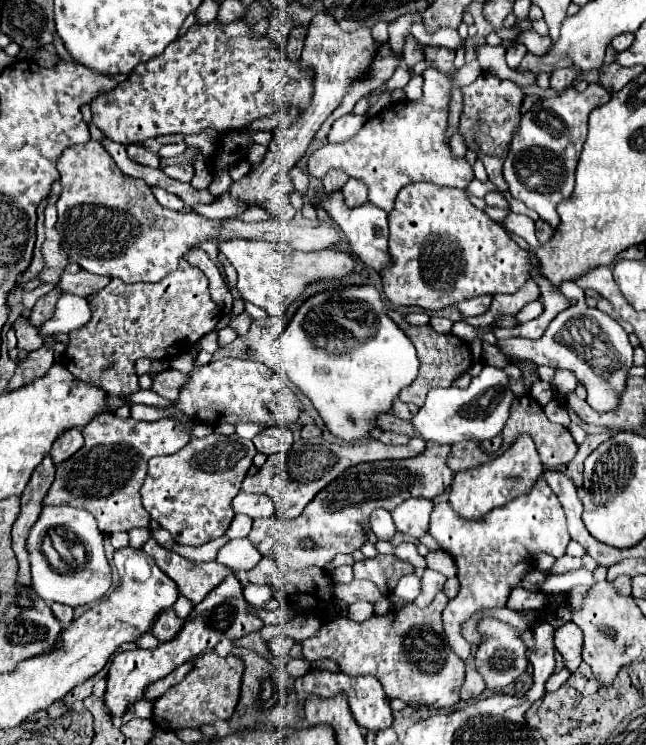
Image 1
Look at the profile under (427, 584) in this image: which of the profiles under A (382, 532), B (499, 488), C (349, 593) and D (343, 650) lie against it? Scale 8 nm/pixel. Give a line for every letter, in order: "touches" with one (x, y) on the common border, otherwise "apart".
A: apart
B: apart
C: apart
D: touches (429, 603)

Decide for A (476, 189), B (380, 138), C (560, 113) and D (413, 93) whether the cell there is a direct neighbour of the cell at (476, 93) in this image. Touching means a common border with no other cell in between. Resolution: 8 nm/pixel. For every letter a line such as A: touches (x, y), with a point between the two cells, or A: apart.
A: touches (493, 184)
B: touches (473, 81)
C: touches (507, 153)
D: apart

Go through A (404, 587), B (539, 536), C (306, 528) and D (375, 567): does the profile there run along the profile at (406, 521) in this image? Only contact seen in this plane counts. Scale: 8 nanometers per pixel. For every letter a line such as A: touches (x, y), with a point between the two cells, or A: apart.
A: apart
B: touches (429, 518)
C: touches (411, 497)
D: apart

